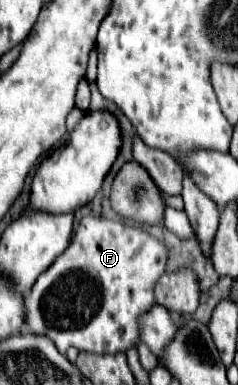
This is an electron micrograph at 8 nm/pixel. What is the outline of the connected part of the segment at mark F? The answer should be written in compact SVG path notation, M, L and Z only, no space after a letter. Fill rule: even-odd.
M84 216L76 234L72 236L72 242L68 246L68 250L36 280L32 292L26 296L26 328L36 332L36 334L46 334L56 348L66 354L66 350L70 346L78 348L80 352L94 352L94 354L118 354L118 352L128 352L130 348L134 348L140 342L140 316L146 314L152 306L154 306L154 284L156 280L166 272L166 264L168 264L168 248L154 238L152 234L134 228L134 226L126 226L122 222L114 222L114 220L104 220L104 218L96 218L96 216Z

